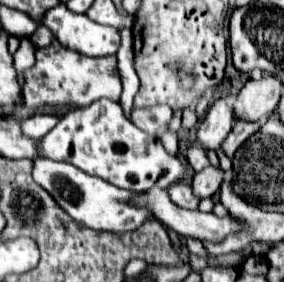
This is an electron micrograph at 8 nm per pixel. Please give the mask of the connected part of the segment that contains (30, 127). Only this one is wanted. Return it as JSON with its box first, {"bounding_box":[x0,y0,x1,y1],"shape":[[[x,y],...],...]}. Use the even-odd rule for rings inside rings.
{"bounding_box":[22,115,58,138],"shape":[[[36,115],[32,118],[28,118],[22,122],[22,128],[24,128],[24,134],[26,136],[32,136],[32,138],[42,138],[46,136],[58,122],[57,116],[52,115]]]}

